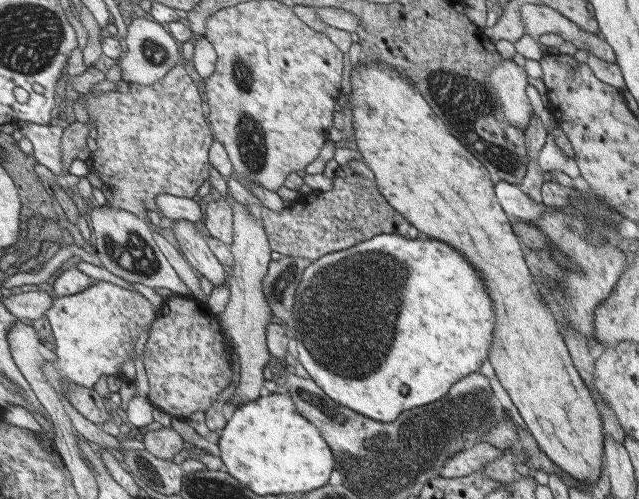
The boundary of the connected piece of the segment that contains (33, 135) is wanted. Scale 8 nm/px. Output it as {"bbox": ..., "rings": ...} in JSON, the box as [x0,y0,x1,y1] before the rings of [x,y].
{"bbox":[18,121,67,175],"rings":[[[18,121],[18,132],[34,147],[34,156],[39,164],[45,165],[57,175],[67,175],[63,166],[62,136],[66,126],[61,123],[40,125],[31,121]]]}

